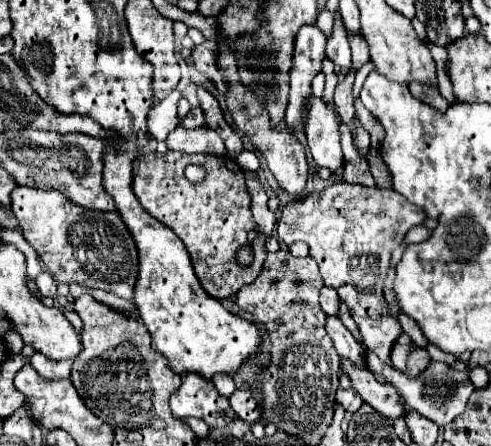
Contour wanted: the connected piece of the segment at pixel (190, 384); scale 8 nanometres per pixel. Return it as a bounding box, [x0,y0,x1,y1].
[171,373,237,427]

